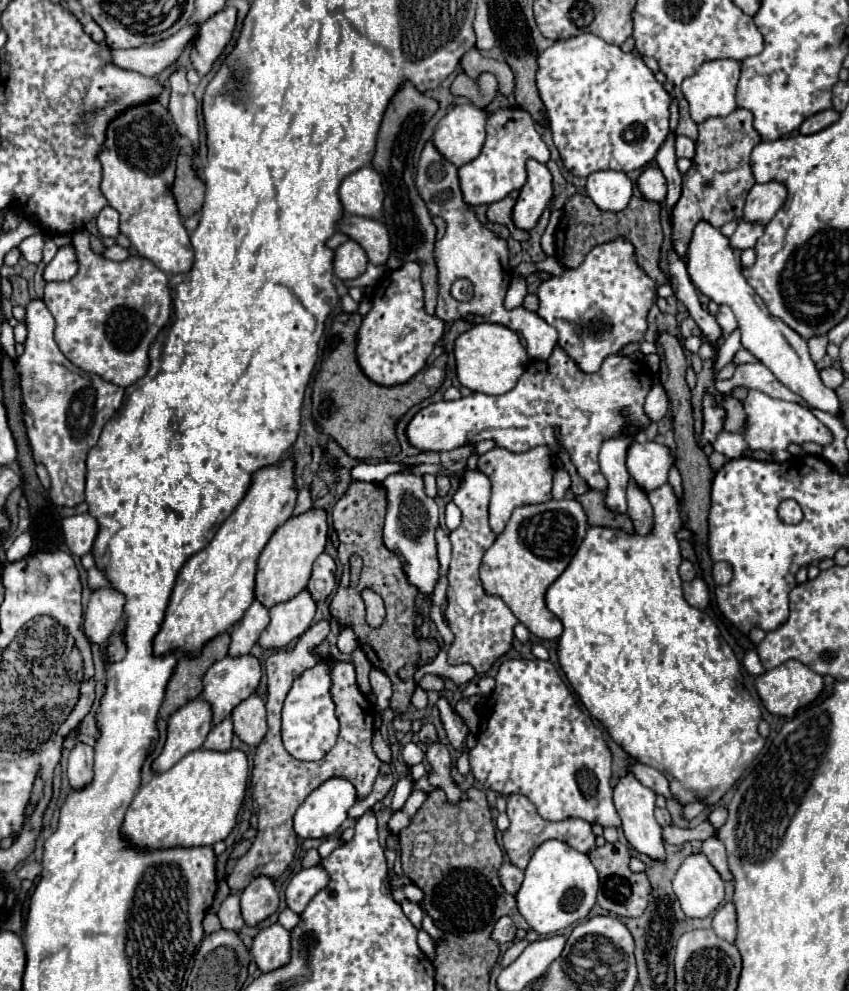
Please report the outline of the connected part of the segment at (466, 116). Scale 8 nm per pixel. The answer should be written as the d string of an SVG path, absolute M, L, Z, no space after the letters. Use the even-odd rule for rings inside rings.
M474 104L454 106L434 128L436 150L456 168L472 162L486 138L486 114Z

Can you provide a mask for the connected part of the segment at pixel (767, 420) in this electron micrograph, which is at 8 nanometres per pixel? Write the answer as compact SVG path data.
M750 390L746 400L744 400L744 412L746 412L746 422L744 422L744 430L742 432L720 432L716 442L714 442L714 450L726 454L730 460L732 458L740 458L746 450L764 450L772 456L774 462L786 462L788 458L792 458L792 454L788 452L790 444L804 444L804 442L816 442L822 446L828 446L832 440L830 430L812 414L807 408L792 402L784 402L784 400L776 400L770 398L758 390Z

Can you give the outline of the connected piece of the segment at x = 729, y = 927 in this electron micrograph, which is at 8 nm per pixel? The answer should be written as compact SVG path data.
M724 904L712 920L712 928L716 932L718 938L726 940L726 942L734 942L736 940L736 910L734 904Z

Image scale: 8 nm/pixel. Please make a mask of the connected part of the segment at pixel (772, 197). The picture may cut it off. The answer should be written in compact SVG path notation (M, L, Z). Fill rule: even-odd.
M778 182L768 184L754 184L746 196L744 206L744 220L756 224L768 224L778 208L786 200L786 188Z

